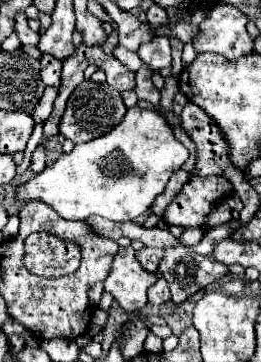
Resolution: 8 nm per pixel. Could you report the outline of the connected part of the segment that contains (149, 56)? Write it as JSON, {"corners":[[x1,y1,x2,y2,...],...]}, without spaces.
{"corners":[[157,36,155,40,139,46,137,50,141,62,151,68,151,70,161,70,165,66,171,64,171,46,169,46,169,38,165,36]]}

